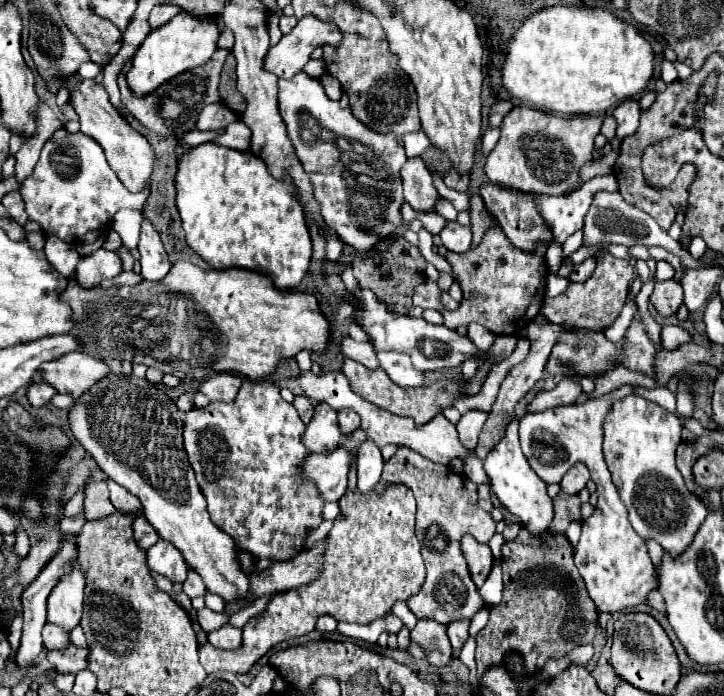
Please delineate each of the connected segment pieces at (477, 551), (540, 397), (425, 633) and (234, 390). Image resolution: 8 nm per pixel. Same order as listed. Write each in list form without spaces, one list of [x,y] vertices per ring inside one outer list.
[[[466,534],[462,538],[462,552],[464,552],[466,562],[470,566],[470,574],[474,578],[474,584],[480,588],[484,584],[484,580],[488,578],[492,564],[494,564],[492,550],[488,544],[480,544],[470,534]]]
[[[562,378],[554,390],[538,392],[536,398],[532,400],[532,404],[528,406],[528,412],[556,408],[562,404],[574,404],[578,400],[578,396],[582,396],[582,386],[570,378]]]
[[[418,620],[414,630],[410,632],[412,642],[426,650],[430,664],[444,666],[452,656],[452,646],[446,634],[446,626],[434,620]]]
[[[212,374],[200,384],[200,392],[210,402],[232,402],[238,394],[242,378],[238,374]]]

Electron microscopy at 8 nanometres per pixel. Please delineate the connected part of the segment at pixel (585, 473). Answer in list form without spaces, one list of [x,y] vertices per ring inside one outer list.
[[[580,462],[580,464],[574,464],[574,466],[564,474],[560,486],[562,486],[562,490],[564,490],[566,494],[576,494],[576,492],[580,492],[582,488],[586,488],[586,482],[588,482],[588,480],[590,480],[590,470],[586,470],[586,466],[582,466],[582,462]]]

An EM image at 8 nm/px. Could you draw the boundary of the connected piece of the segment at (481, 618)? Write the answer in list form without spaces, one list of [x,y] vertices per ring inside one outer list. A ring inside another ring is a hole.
[[[484,604],[482,610],[478,610],[478,614],[474,614],[472,624],[470,624],[470,634],[472,634],[472,636],[476,636],[476,634],[486,626],[486,622],[488,622],[488,614],[490,614],[488,610],[492,610],[492,604]]]

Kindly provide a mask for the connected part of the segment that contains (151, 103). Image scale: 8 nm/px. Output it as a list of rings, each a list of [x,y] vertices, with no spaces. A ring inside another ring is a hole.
[[[218,48],[214,52],[214,58],[210,58],[204,66],[178,74],[178,78],[172,78],[170,82],[166,82],[166,86],[160,86],[158,90],[154,90],[154,94],[146,94],[146,98],[136,98],[136,94],[130,90],[130,86],[126,86],[126,78],[120,74],[118,86],[120,86],[120,94],[122,94],[122,104],[148,130],[152,130],[160,136],[172,134],[172,136],[180,138],[186,132],[196,128],[196,118],[204,106],[218,102],[218,76],[220,76],[222,64],[228,56],[230,56],[230,50]]]

